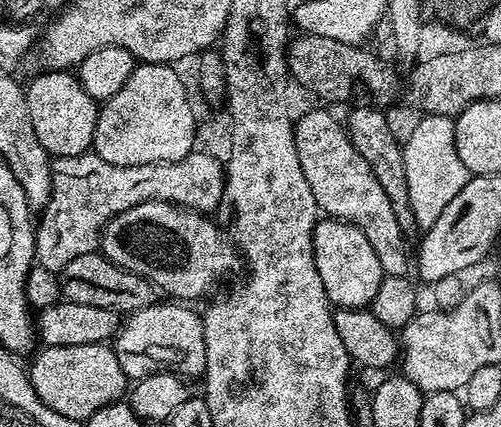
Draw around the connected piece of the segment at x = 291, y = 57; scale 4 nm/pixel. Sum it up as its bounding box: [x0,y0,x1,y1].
[287,33,402,103]

